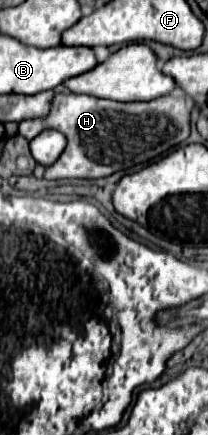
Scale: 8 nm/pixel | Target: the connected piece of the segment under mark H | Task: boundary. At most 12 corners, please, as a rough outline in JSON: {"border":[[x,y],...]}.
{"border":[[56,93],[24,119],[66,149],[44,179],[100,179],[190,133],[184,97],[120,103]]}

